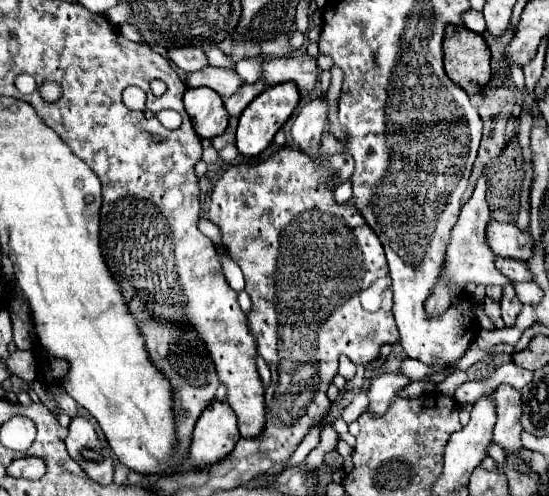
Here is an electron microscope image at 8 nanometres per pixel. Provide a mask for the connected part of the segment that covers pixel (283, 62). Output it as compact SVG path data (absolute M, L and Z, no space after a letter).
M307 54L267 58L261 62L261 80L267 86L295 82L299 94L307 96L317 82L317 62Z

